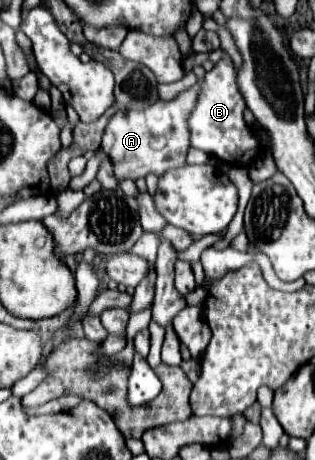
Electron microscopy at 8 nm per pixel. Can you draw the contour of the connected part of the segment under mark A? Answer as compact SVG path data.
M184 91L172 101L158 101L150 105L146 111L122 111L110 119L102 139L102 149L112 159L118 183L124 179L144 179L150 173L162 177L168 169L186 165L186 153L190 149L188 117L194 105L196 103L186 103Z

